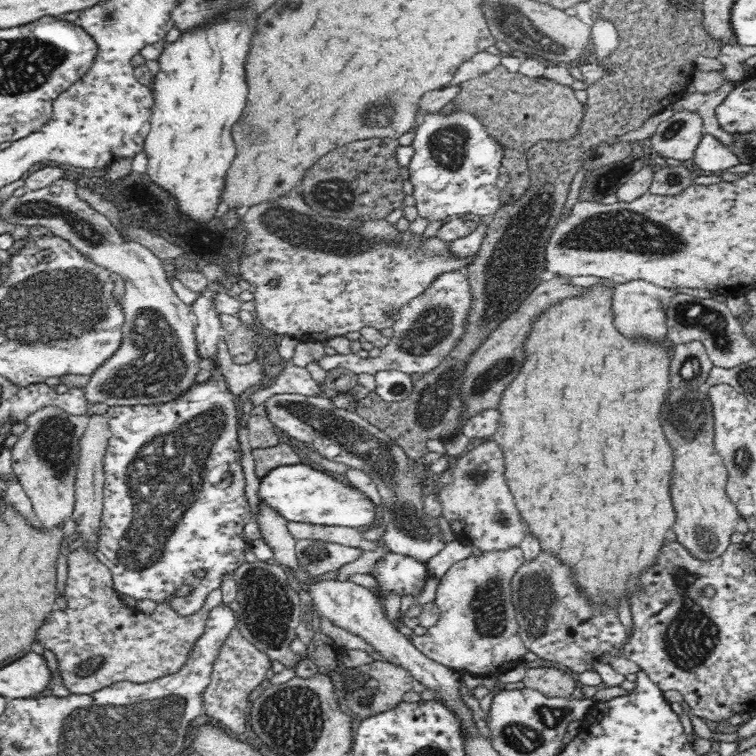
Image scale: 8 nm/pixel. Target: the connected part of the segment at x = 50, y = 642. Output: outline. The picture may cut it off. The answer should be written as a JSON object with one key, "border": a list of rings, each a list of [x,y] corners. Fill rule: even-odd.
{"border":[[[80,548],[70,553],[67,579],[63,589],[66,606],[56,607],[46,616],[46,620],[38,628],[36,641],[54,654],[58,663],[60,682],[72,694],[90,694],[122,680],[134,684],[148,683],[178,672],[186,664],[186,655],[194,648],[194,642],[202,636],[209,612],[220,606],[222,600],[221,589],[218,589],[210,592],[202,610],[191,616],[178,615],[166,603],[157,604],[153,613],[142,614],[120,602],[114,591],[116,590],[113,588],[112,573],[96,555],[91,556],[89,552],[84,552]]]}

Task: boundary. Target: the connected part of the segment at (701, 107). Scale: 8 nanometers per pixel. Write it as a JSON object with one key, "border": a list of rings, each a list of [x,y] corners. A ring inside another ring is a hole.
{"border":[[[720,71],[720,77],[722,77],[722,84],[712,94],[709,92],[708,94],[702,94],[701,92],[683,94],[674,103],[674,111],[688,111],[698,115],[703,124],[702,134],[710,134],[728,147],[728,144],[732,142],[732,137],[722,129],[715,111],[721,102],[736,88],[737,82],[730,80],[730,76],[725,71]]]}

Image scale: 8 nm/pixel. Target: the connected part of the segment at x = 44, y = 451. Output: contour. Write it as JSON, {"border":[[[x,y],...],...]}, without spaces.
{"border":[[[40,407],[21,420],[26,429],[11,447],[11,470],[31,500],[33,511],[44,527],[70,520],[74,504],[74,475],[78,439],[88,424],[87,415],[74,416],[62,408]]]}

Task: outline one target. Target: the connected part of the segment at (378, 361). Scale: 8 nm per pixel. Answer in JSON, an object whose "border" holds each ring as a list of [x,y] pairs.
{"border":[[[450,270],[450,272],[438,275],[436,279],[432,280],[429,287],[420,296],[413,298],[409,303],[401,306],[397,310],[397,315],[392,326],[394,335],[389,338],[389,343],[382,348],[380,356],[363,359],[357,353],[323,354],[318,360],[319,366],[326,371],[332,370],[332,368],[348,368],[348,370],[351,370],[357,375],[362,375],[364,372],[366,374],[374,374],[378,371],[400,371],[410,375],[414,374],[414,372],[432,370],[441,362],[442,358],[453,350],[454,345],[458,342],[458,338],[461,337],[463,324],[470,308],[471,288],[469,281],[467,274],[463,270]]]}

